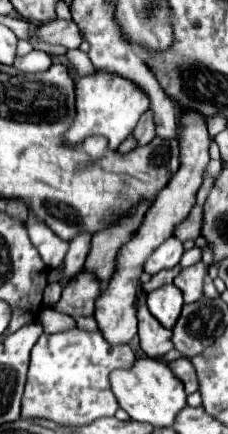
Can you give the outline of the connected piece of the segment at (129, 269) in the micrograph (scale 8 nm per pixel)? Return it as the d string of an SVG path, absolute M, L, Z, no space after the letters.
M184 110L178 114L178 144L180 144L180 170L170 178L166 188L158 194L158 198L152 202L150 210L144 214L140 228L134 232L130 242L122 246L118 252L118 262L116 270L110 278L110 284L102 290L102 294L96 300L96 312L94 318L98 322L100 332L108 338L110 344L128 344L132 336L136 336L136 300L138 294L142 292L142 282L140 274L144 272L142 266L150 258L150 254L174 234L174 228L184 222L190 214L190 210L196 204L196 192L202 186L206 166L210 162L208 146L212 138L206 128L206 118L194 110Z

